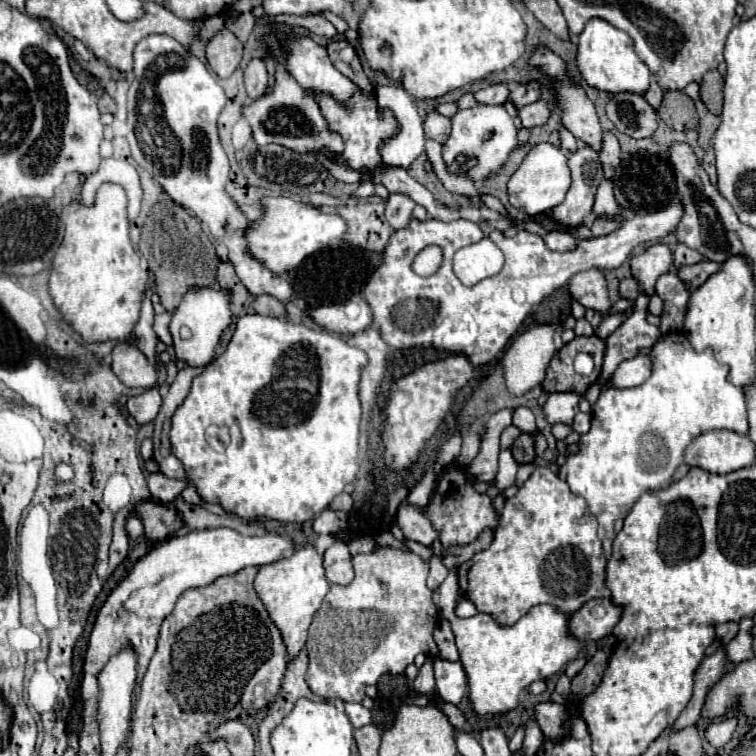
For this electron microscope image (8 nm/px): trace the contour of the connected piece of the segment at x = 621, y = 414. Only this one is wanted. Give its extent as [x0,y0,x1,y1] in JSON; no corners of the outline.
[560,332,748,558]

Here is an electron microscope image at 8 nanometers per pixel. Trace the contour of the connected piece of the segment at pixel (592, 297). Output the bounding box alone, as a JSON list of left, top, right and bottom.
[568,268,610,314]

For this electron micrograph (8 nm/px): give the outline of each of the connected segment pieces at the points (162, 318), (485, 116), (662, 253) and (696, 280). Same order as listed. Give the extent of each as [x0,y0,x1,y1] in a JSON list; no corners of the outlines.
[[154,312,172,346],[442,104,516,180],[632,244,674,294],[678,260,720,290]]

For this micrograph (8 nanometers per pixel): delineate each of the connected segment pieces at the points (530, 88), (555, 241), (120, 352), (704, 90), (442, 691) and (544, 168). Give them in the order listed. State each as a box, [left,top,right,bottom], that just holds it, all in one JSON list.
[[510,80,542,108],[544,232,576,252],[112,342,156,388],[700,70,724,116],[434,660,466,704],[508,144,570,216]]

